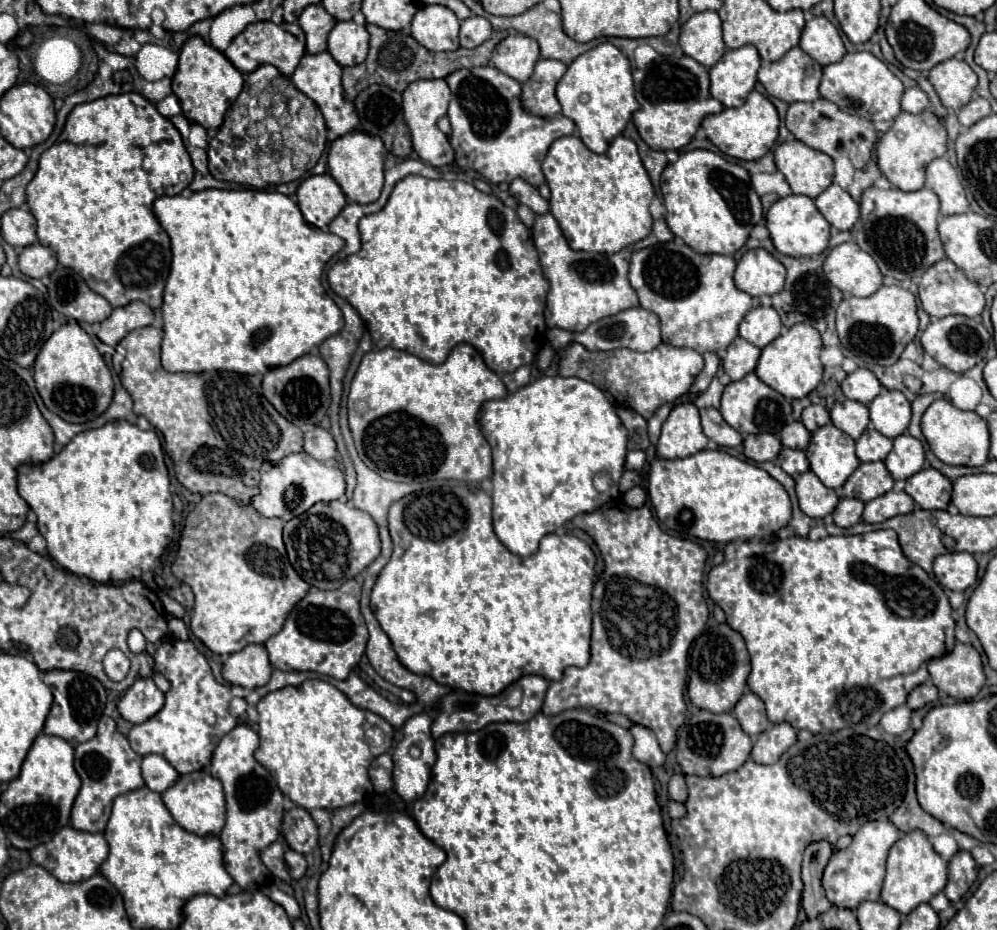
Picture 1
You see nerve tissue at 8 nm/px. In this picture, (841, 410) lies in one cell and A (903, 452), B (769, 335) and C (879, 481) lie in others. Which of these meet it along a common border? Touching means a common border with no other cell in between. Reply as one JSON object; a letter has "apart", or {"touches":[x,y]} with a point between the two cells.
{"A":"apart","B":"apart","C":"apart"}

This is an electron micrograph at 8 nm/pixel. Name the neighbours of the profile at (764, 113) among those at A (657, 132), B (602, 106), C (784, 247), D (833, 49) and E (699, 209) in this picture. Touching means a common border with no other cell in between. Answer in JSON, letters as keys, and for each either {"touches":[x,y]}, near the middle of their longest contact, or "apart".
{"A":{"touches":[709,115]},"B":"apart","C":"apart","D":"apart","E":{"touches":[725,156]}}

